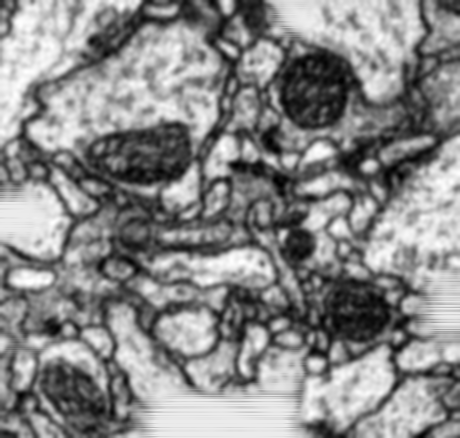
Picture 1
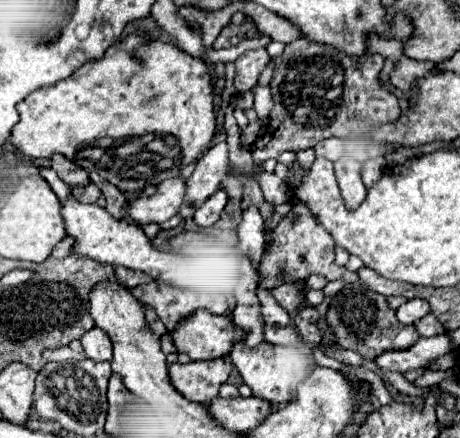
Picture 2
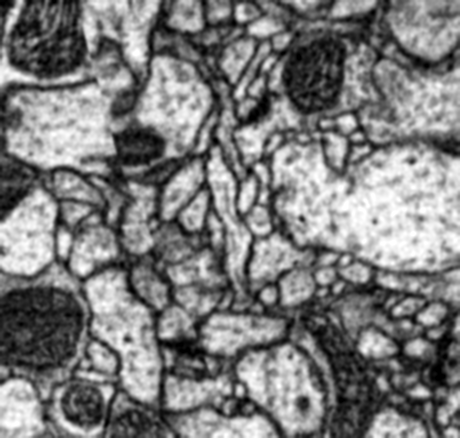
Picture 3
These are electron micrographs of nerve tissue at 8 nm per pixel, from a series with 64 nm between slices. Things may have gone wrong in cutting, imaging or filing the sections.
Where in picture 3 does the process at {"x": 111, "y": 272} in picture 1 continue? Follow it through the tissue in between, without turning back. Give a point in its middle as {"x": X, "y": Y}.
{"x": 150, "y": 288}

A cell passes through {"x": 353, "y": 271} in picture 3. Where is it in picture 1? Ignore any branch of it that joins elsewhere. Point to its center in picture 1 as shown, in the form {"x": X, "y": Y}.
{"x": 305, "y": 241}

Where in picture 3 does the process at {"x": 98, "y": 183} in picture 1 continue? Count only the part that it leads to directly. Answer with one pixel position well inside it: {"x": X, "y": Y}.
{"x": 72, "y": 213}

